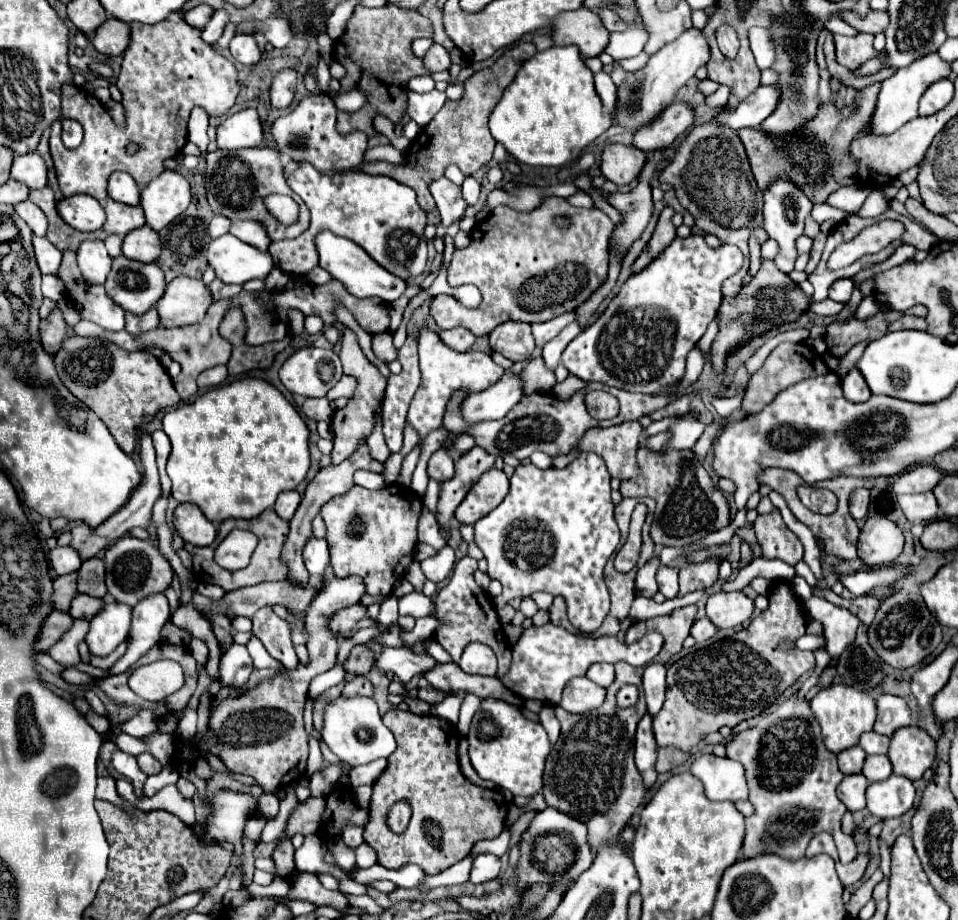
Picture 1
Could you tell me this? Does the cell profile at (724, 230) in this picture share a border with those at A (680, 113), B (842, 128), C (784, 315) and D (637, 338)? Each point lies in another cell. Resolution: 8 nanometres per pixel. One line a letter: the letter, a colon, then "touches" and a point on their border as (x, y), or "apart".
A: touches (684, 135)
B: touches (749, 162)
C: touches (735, 294)
D: touches (727, 278)

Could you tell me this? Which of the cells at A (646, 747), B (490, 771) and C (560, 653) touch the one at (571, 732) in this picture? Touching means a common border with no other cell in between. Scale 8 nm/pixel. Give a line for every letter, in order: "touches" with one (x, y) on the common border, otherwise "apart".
A: touches (633, 755)
B: touches (544, 767)
C: touches (628, 664)

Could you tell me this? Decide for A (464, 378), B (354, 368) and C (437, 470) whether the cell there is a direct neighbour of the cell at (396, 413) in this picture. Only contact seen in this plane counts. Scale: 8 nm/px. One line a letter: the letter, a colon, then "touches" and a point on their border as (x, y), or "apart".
A: touches (420, 379)
B: touches (385, 392)
C: apart

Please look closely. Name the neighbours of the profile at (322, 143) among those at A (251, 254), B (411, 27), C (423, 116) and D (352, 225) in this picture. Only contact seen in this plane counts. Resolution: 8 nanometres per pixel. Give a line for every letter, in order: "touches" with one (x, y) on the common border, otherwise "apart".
A: apart
B: touches (360, 130)
C: apart
D: touches (327, 172)

